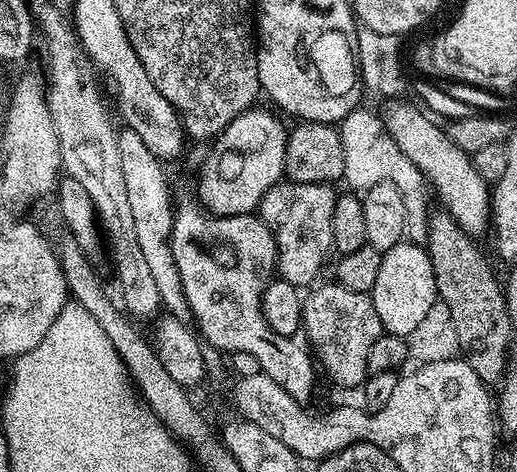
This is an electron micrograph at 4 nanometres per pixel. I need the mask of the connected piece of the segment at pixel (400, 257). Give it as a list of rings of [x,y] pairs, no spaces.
[[[402,240],[387,249],[383,253],[381,267],[369,295],[388,335],[405,338],[413,332],[438,300],[435,274],[426,247],[410,240]]]

